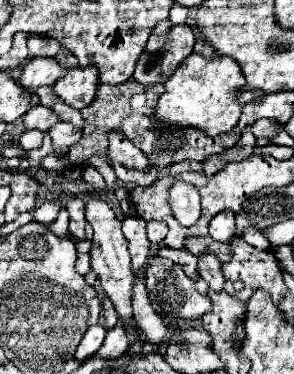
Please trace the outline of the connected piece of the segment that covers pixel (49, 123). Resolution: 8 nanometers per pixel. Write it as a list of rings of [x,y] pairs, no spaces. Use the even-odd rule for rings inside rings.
[[[38,104],[38,106],[34,106],[34,108],[24,116],[24,126],[26,126],[26,130],[38,128],[38,130],[44,132],[44,130],[50,130],[58,120],[60,120],[60,118],[58,118],[50,108]]]

